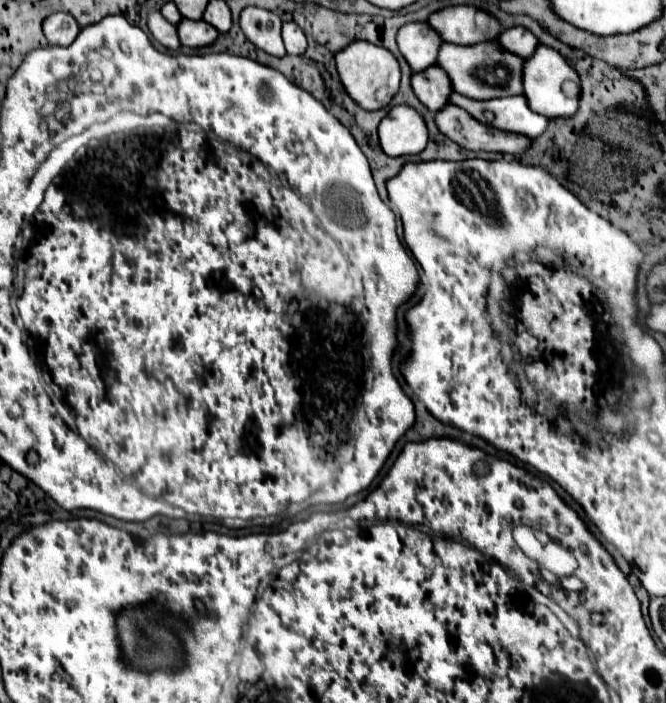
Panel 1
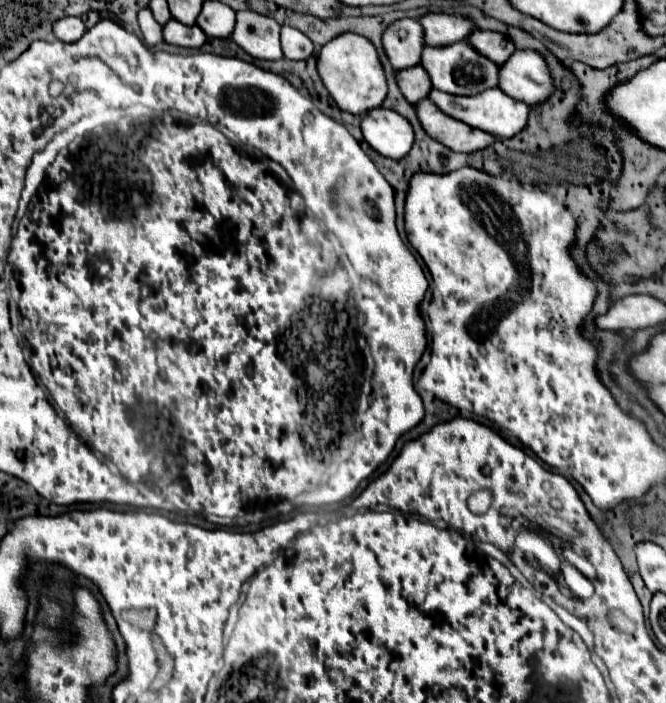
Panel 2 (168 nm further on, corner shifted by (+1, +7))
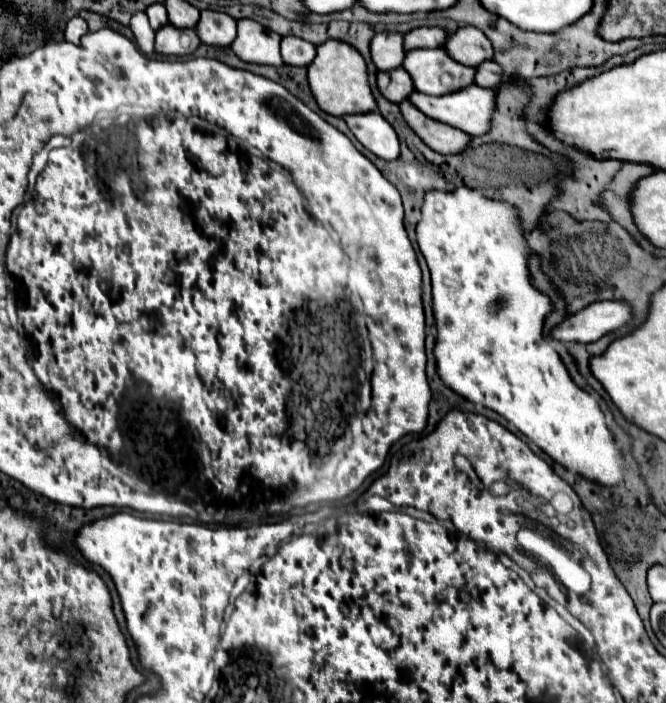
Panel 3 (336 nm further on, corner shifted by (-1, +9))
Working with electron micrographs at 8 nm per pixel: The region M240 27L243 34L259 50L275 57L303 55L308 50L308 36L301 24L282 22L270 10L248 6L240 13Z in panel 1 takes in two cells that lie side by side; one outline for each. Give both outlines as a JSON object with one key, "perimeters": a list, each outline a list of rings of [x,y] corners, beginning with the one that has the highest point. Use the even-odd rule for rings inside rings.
{"perimeters":[[[[248,6],[240,13],[240,27],[243,34],[259,50],[275,57],[286,56],[282,39],[282,20],[270,10]]],[[[291,21],[282,22],[282,39],[286,54],[303,55],[308,50],[308,36],[303,33],[301,24]]]]}

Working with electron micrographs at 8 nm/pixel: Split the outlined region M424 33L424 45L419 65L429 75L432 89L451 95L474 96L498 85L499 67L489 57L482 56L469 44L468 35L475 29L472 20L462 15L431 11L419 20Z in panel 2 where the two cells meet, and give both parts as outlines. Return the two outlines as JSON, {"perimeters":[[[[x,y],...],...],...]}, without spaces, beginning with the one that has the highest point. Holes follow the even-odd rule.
{"perimeters":[[[[431,11],[419,20],[425,47],[442,47],[465,40],[475,29],[472,20],[462,15]]],[[[459,41],[442,47],[425,47],[419,63],[429,75],[432,89],[451,95],[474,96],[498,85],[499,67],[489,57],[473,49],[469,41]]]]}

